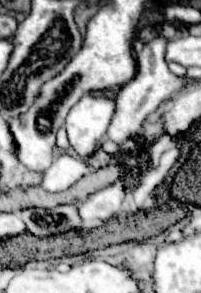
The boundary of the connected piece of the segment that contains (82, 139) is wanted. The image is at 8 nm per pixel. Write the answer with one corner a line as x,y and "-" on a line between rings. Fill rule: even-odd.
83,96
67,114
65,130
69,136
71,150
79,158
89,158
107,134
111,116
115,112
115,100

